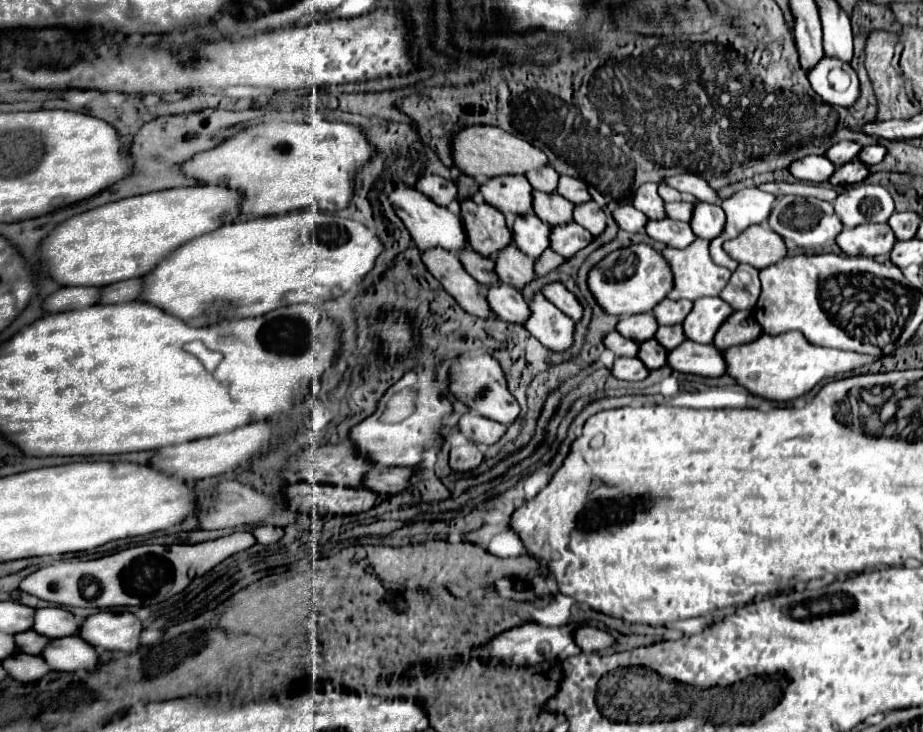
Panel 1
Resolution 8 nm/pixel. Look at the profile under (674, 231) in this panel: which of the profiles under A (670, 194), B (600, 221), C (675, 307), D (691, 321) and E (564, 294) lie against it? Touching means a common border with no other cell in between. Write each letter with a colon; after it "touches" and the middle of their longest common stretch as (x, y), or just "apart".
A: apart
B: apart
C: apart
D: apart
E: apart

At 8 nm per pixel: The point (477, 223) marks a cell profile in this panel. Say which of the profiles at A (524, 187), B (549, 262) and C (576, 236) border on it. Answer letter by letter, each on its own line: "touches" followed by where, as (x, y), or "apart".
A: touches (496, 208)
B: apart
C: apart

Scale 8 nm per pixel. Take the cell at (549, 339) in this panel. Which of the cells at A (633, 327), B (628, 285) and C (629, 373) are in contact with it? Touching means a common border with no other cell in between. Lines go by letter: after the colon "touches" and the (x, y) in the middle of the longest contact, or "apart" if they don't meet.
A: apart
B: apart
C: apart

